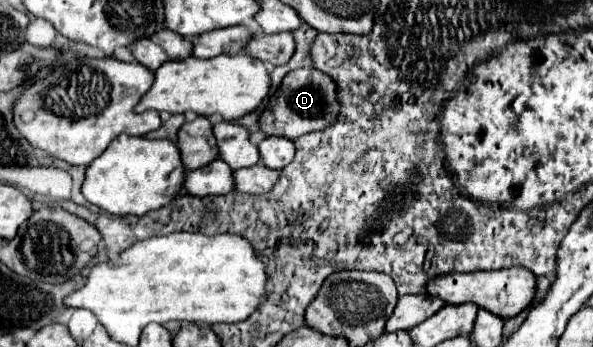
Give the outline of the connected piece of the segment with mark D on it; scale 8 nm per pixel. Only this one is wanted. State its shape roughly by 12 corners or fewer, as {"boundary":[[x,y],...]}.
{"boundary":[[291,70],[259,116],[265,136],[295,140],[333,124],[335,82]]}

